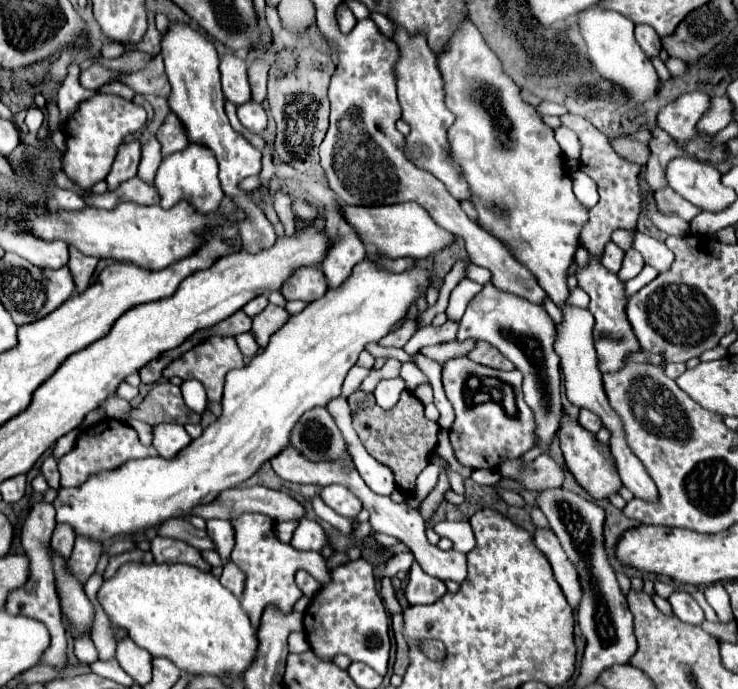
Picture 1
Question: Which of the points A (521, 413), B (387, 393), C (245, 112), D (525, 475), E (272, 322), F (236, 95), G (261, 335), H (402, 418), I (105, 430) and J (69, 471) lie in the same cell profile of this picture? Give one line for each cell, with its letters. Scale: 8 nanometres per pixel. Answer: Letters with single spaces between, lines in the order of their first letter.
A
B
C
D
E G
F
H
I J

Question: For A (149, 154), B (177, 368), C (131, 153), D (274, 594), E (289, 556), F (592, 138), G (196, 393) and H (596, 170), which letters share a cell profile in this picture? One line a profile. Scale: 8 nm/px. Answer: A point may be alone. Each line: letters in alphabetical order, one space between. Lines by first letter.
A
B
C
D E
F H
G

